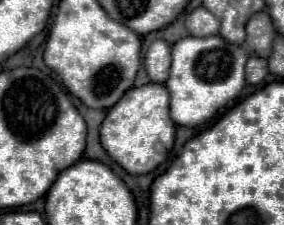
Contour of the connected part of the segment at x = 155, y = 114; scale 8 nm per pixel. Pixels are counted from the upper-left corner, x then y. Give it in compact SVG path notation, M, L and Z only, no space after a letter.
M144 84L130 88L122 100L112 106L100 128L100 142L114 162L128 174L152 172L172 150L176 124L168 114L168 90L164 84Z

